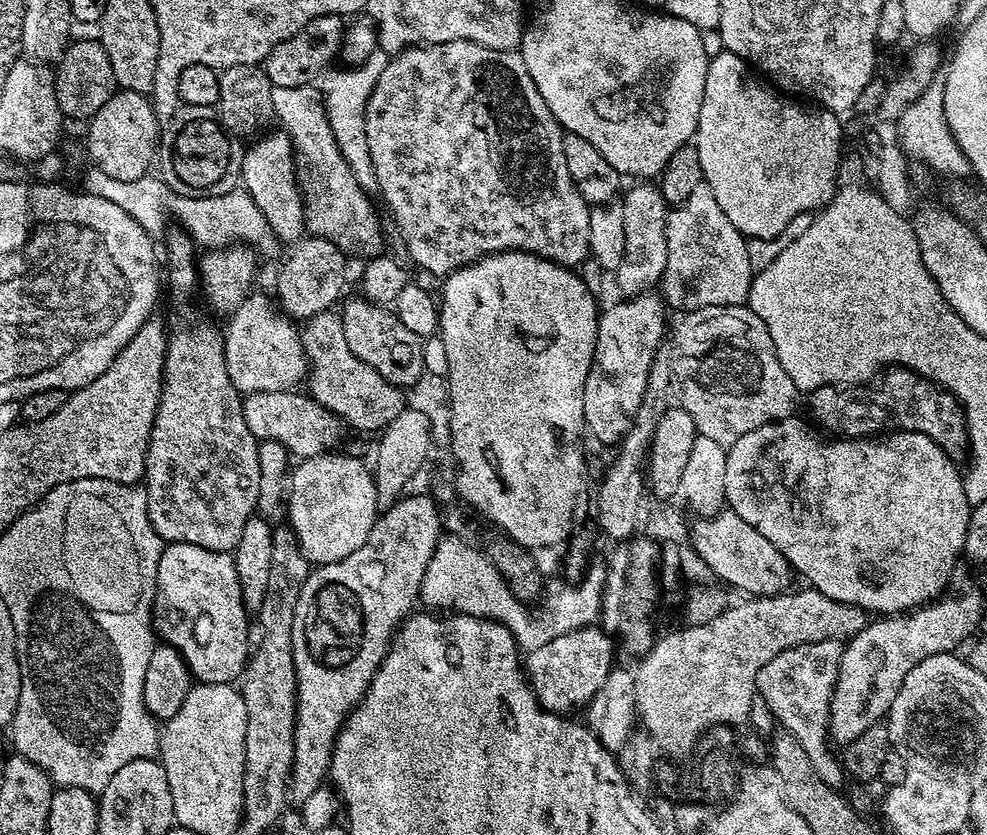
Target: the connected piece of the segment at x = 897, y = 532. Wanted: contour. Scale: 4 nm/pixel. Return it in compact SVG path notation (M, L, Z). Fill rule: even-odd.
M790 415L785 418L785 420L772 420L766 426L758 426L754 430L750 430L750 434L742 434L742 438L738 438L738 442L734 442L727 449L726 494L724 495L724 499L730 511L732 511L734 514L738 514L738 518L742 518L744 521L750 522L750 526L754 526L754 530L758 530L758 534L762 534L762 538L768 539L769 542L774 542L776 549L778 549L781 554L787 558L788 563L792 565L793 569L795 569L799 575L801 572L801 574L808 579L805 581L807 581L811 587L816 588L822 594L826 594L826 598L834 598L838 602L853 604L854 606L864 609L864 611L869 614L903 614L909 610L915 609L917 606L923 606L929 602L935 601L937 597L939 597L941 593L945 591L943 588L947 586L948 579L951 578L952 571L954 571L956 568L956 559L961 559L964 550L964 539L966 538L966 526L968 525L968 513L970 511L970 505L968 503L968 499L966 498L964 480L957 461L950 459L949 456L947 456L944 451L941 450L941 448L939 448L939 446L934 443L926 434L892 430L887 434L880 434L880 437L877 435L875 438L824 438L828 440L820 440L821 433L817 431L817 429L813 427L811 423L808 423L809 425L803 424L802 421L796 419L797 417L795 415Z

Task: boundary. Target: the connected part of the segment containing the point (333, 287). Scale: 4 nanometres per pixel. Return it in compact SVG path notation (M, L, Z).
M311 234L305 235L293 248L296 249L289 254L288 261L276 276L274 300L285 316L296 322L306 322L314 314L329 311L335 305L332 303L345 295L344 279L348 276L348 264L344 261L346 252L324 236Z

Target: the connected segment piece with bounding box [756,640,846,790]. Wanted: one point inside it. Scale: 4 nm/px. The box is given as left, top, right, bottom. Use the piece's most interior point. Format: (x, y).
(797, 686)

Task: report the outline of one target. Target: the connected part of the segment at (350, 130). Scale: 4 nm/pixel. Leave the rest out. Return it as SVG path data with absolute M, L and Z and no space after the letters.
M377 50L371 52L361 64L344 68L329 67L318 81L320 95L324 98L326 118L330 122L330 130L334 130L334 142L338 142L338 150L342 158L346 158L346 166L350 166L354 178L369 194L375 193L377 186L374 166L370 162L370 146L366 143L366 102L370 102L378 74L382 74L389 59L389 53Z

